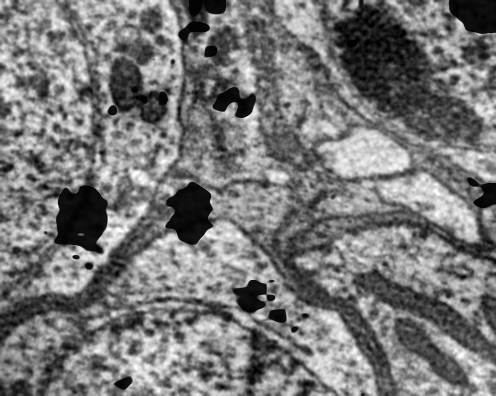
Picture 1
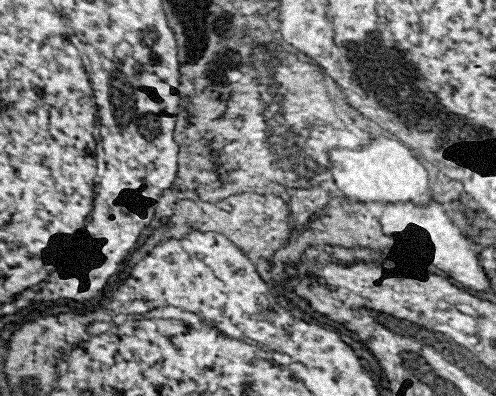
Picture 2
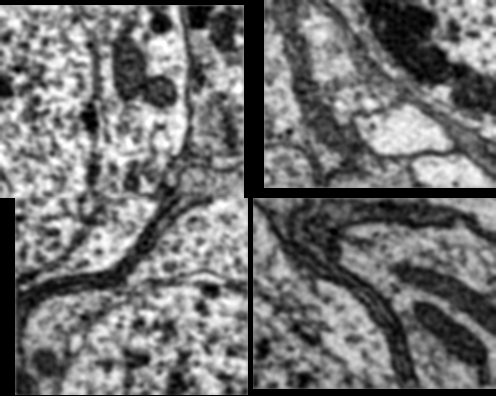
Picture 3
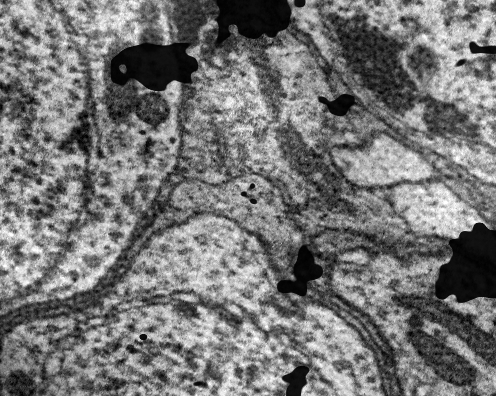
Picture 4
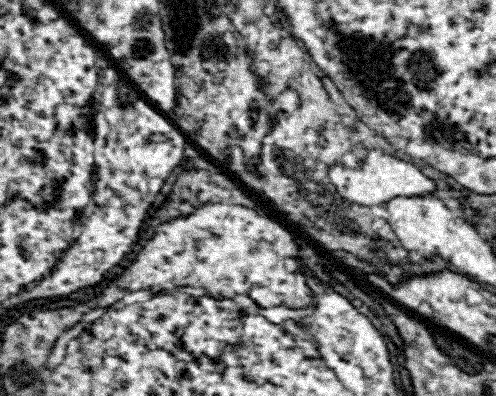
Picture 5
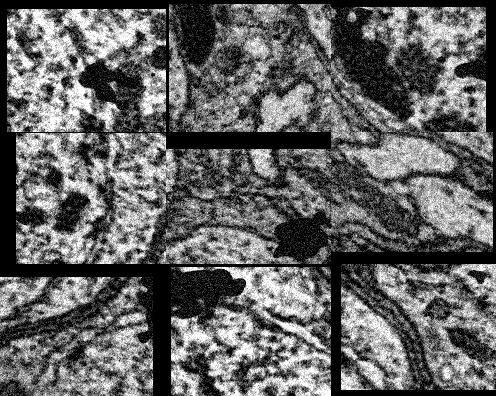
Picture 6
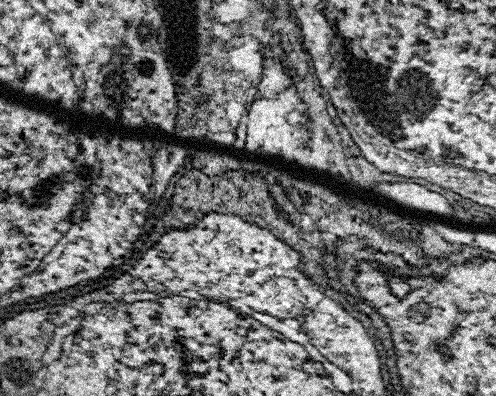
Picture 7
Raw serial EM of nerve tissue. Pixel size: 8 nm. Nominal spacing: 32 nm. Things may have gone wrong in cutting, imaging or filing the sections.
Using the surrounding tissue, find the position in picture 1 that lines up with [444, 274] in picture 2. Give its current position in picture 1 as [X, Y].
[448, 237]

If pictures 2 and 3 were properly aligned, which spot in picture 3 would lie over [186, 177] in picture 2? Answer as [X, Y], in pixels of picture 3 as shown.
[199, 144]

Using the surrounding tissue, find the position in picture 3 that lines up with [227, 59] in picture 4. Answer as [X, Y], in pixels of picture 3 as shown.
[235, 44]

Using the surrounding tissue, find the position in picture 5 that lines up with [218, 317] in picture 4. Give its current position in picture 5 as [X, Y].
[224, 312]

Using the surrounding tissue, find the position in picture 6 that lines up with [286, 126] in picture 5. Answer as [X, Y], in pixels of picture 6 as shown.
[297, 120]

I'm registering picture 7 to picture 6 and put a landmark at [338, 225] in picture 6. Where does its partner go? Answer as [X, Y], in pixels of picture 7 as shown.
[332, 237]

